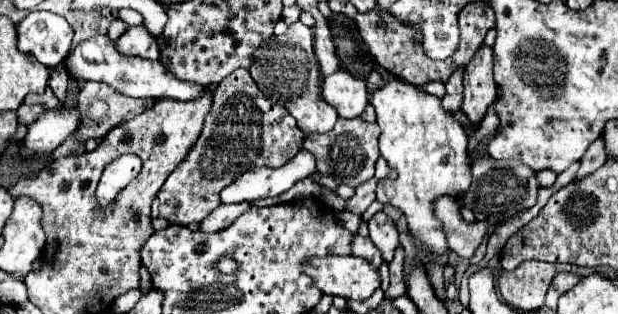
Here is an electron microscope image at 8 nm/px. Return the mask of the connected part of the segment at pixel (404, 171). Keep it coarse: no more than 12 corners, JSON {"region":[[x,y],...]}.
{"region":[[400,79],[374,93],[380,153],[412,243],[448,253],[434,201],[472,181],[466,133]]}

